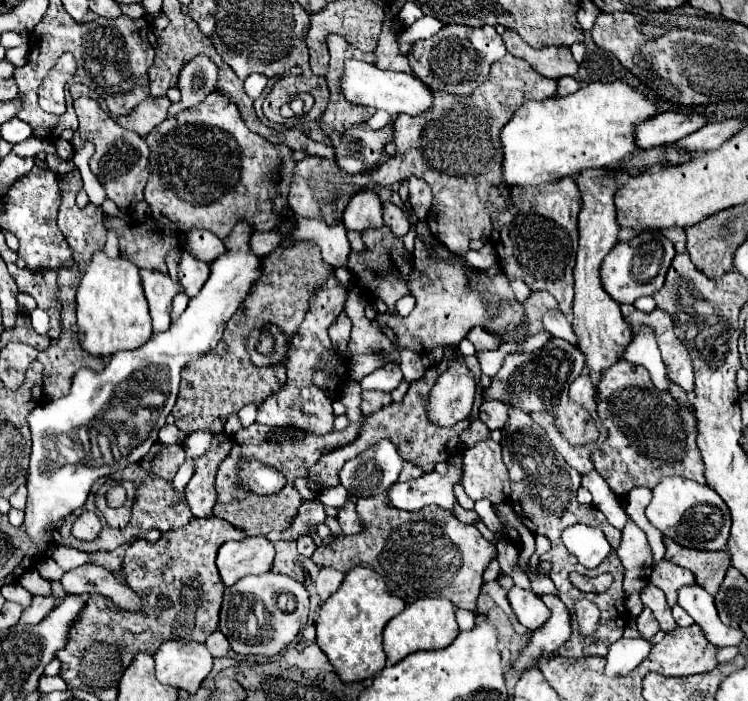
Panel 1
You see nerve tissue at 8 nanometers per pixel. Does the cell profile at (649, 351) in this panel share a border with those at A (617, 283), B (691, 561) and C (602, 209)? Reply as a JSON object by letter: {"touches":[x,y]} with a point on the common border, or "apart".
{"A":"apart","B":"apart","C":{"touches":[626,347]}}

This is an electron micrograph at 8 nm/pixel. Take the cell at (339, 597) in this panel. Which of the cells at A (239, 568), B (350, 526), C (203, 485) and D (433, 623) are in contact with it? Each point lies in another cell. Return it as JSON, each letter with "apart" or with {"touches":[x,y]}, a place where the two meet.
{"A":"apart","B":"apart","C":"apart","D":{"touches":[382,634]}}

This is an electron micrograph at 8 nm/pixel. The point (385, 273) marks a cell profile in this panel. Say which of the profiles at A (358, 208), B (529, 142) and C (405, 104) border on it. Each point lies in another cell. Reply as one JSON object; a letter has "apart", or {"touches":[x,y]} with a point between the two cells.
{"A":{"touches":[373,228]},"B":"apart","C":"apart"}

